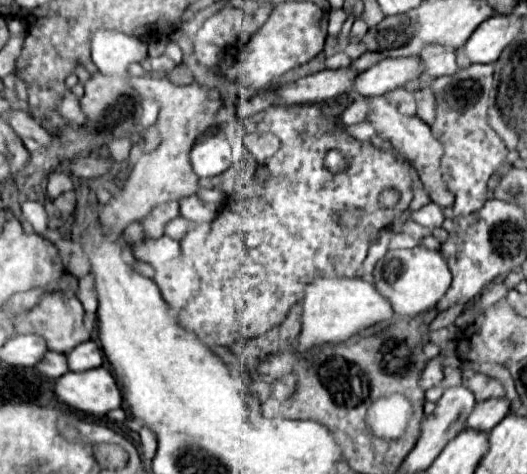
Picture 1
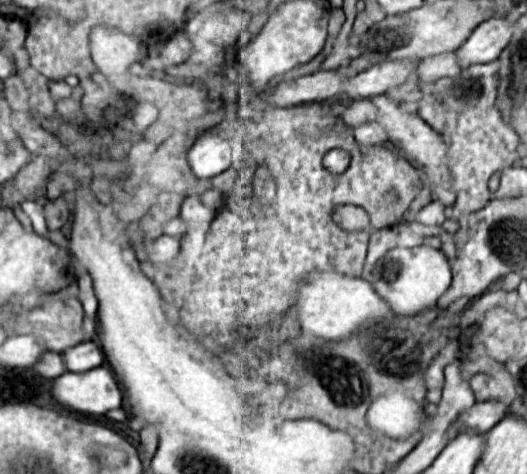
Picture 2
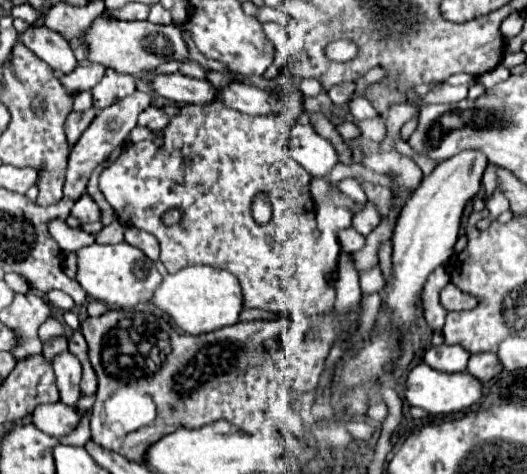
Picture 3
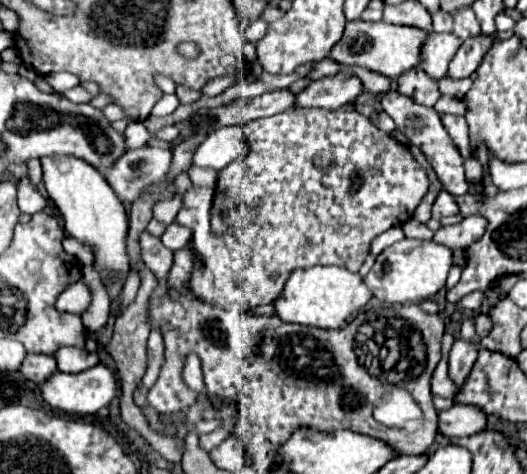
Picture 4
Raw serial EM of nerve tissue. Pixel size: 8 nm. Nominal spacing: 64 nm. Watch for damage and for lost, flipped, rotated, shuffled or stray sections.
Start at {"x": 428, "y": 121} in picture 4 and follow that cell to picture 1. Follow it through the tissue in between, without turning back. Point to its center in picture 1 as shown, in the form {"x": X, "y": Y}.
{"x": 412, "y": 139}

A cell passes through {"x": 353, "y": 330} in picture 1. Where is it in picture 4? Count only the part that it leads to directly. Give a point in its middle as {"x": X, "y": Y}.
{"x": 325, "y": 297}

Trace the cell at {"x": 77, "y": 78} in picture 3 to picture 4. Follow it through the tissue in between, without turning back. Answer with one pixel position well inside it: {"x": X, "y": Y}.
{"x": 457, "y": 89}

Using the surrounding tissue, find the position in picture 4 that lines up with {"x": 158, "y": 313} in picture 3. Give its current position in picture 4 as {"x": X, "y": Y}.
{"x": 368, "y": 313}

